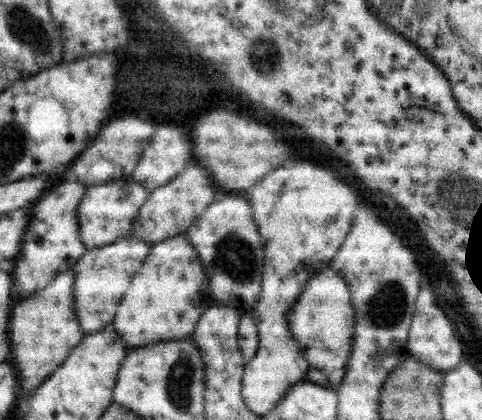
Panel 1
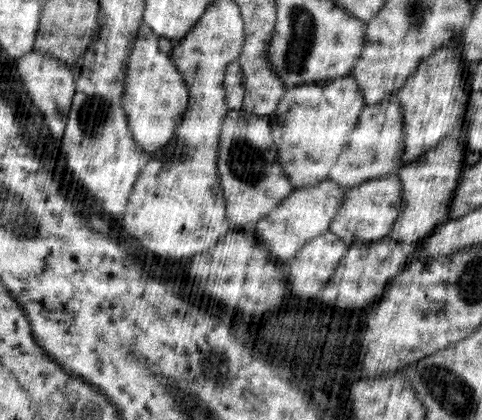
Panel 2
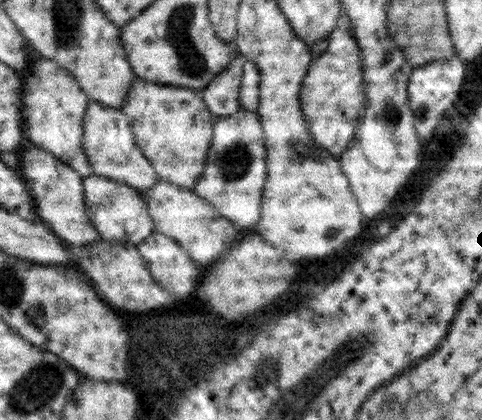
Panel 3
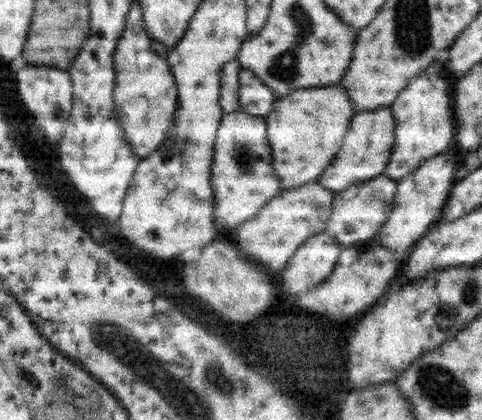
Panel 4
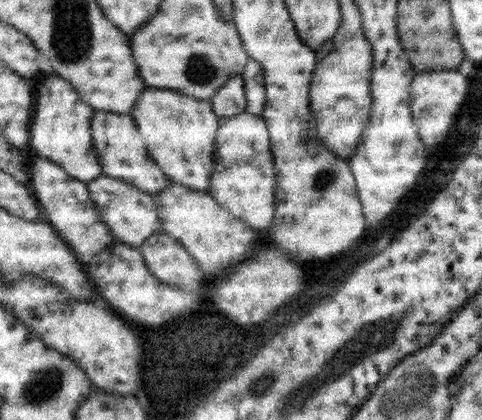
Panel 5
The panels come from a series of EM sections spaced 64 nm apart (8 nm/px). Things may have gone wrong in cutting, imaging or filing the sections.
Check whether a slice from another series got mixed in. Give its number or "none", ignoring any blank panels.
none

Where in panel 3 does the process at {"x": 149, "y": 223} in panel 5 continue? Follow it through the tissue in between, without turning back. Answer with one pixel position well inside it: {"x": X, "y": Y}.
{"x": 118, "y": 212}

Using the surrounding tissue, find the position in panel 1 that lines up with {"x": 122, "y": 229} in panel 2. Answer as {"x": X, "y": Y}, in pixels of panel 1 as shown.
{"x": 360, "y": 190}

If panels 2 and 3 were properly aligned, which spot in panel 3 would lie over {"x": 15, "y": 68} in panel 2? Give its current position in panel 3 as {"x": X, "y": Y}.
{"x": 466, "y": 68}

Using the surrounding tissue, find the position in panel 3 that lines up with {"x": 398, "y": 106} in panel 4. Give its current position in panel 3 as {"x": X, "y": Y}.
{"x": 83, "y": 106}

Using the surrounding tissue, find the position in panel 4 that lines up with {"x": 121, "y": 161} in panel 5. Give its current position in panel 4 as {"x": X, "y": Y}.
{"x": 360, "y": 161}

